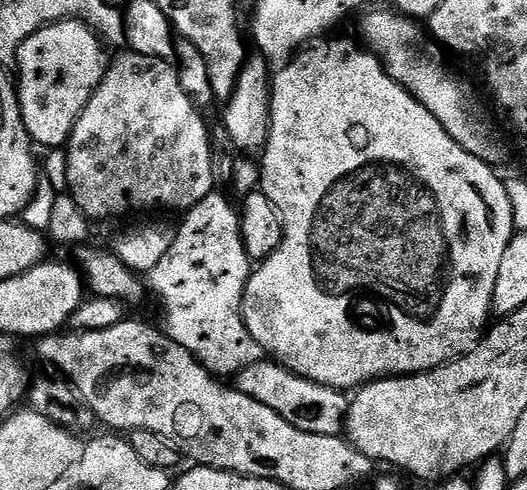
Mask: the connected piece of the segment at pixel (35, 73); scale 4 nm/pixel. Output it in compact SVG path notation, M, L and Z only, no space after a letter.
M58 20L56 24L46 24L19 47L17 61L19 109L23 115L25 130L38 147L40 144L43 148L62 149L71 139L71 131L77 118L81 118L89 98L93 98L97 86L107 72L109 60L108 57L103 57L103 51L105 51L103 41L95 35L95 31L88 24L82 24L79 20Z

